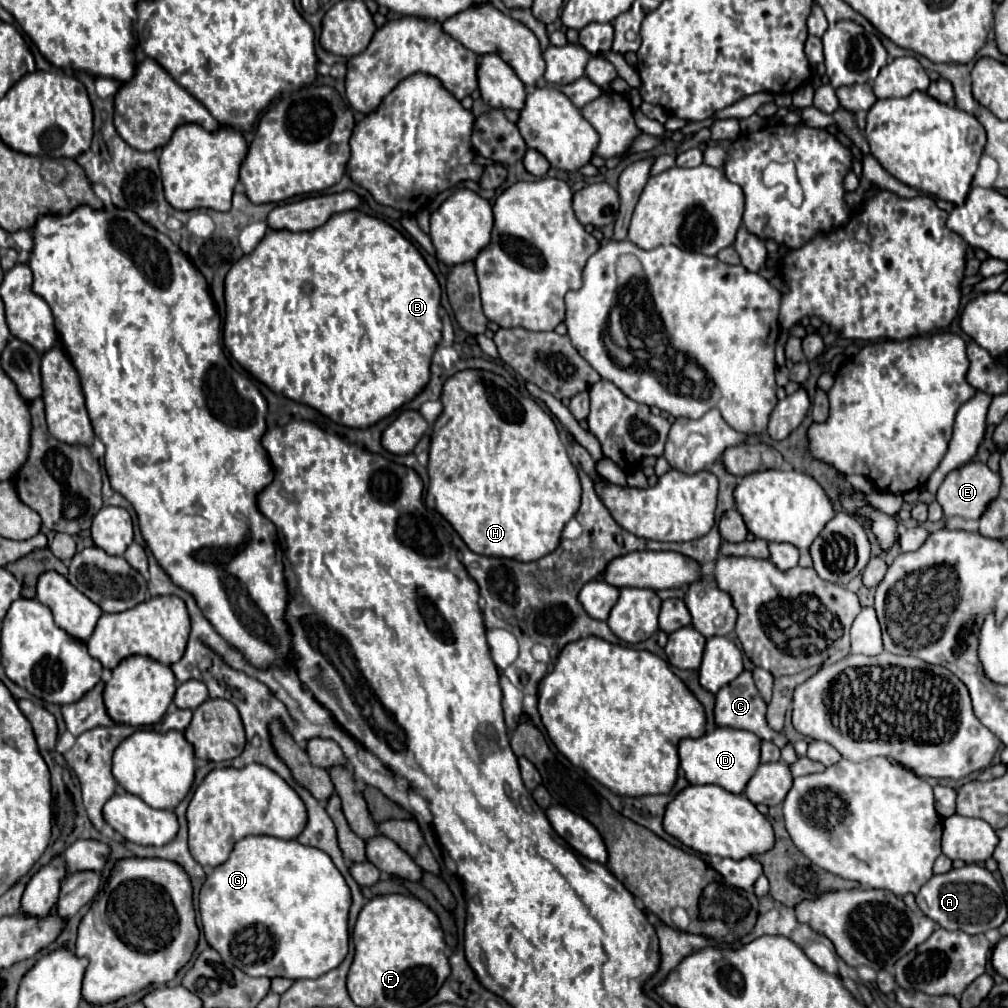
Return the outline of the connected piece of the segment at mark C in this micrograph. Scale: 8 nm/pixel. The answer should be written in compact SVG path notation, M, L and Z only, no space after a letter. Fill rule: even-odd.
M744 670L734 682L716 694L714 720L720 726L742 728L754 732L760 740L770 740L784 746L786 736L772 730L766 722L766 702L758 694L750 670Z

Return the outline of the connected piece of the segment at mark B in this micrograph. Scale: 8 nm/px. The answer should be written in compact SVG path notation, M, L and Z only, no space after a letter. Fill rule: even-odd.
M348 210L334 214L324 226L308 232L290 232L290 230L268 230L254 252L242 256L226 274L226 318L224 318L224 346L230 350L232 358L248 370L256 380L266 384L272 392L284 394L290 400L308 404L330 420L350 426L350 428L368 428L396 412L402 404L410 402L416 394L422 392L430 380L430 360L432 352L440 342L442 322L438 316L440 310L440 284L434 272L428 268L420 252L410 240L406 240L396 228L386 224L380 218L368 216L360 210ZM312 284L312 292L304 292L304 286Z

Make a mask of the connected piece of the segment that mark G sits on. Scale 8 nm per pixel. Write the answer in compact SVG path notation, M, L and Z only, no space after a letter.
M246 836L246 838L236 842L230 858L222 866L216 866L206 876L206 880L200 888L198 900L200 900L200 918L202 918L202 930L204 930L206 942L214 950L220 952L220 956L226 964L240 968L248 976L268 976L268 978L282 976L282 978L290 978L290 980L318 978L322 974L326 974L328 970L336 968L348 954L348 910L350 910L350 904L352 904L350 888L346 886L338 868L332 864L330 856L326 852L314 848L314 846L304 846L296 840L282 840L282 838L274 838L274 836Z

